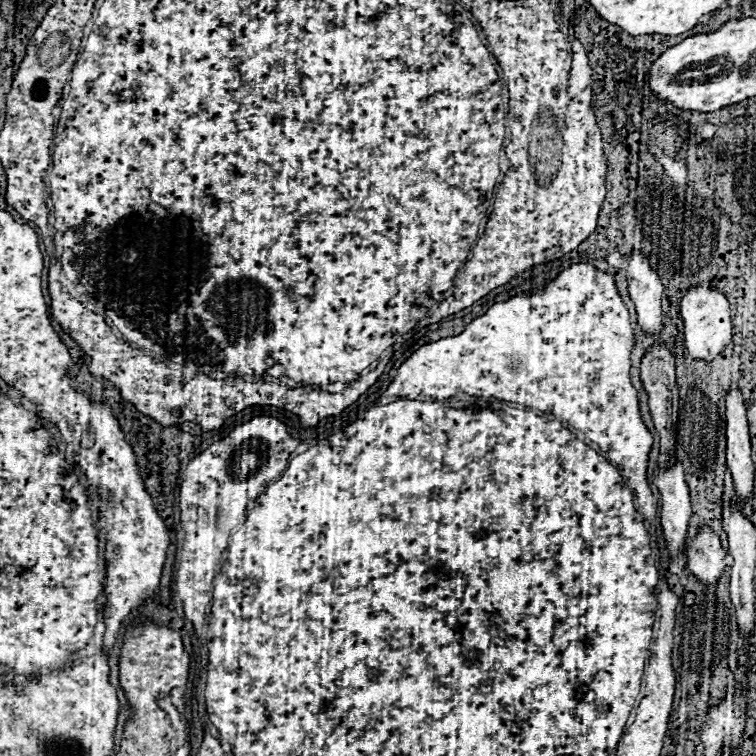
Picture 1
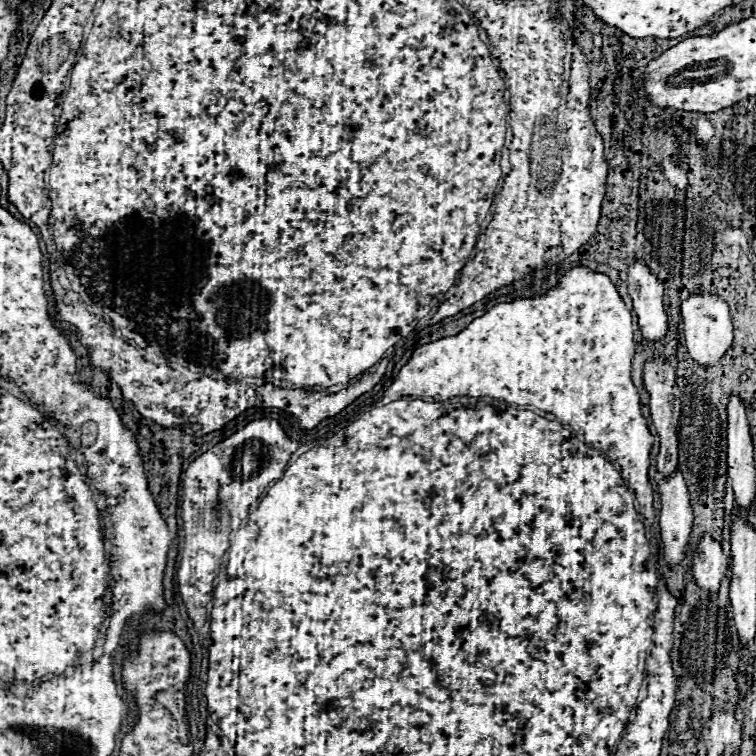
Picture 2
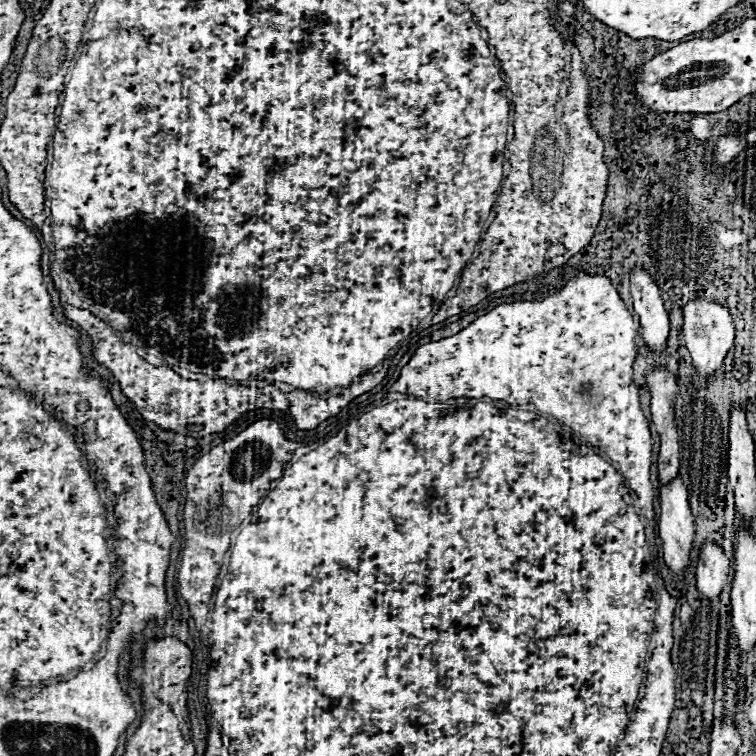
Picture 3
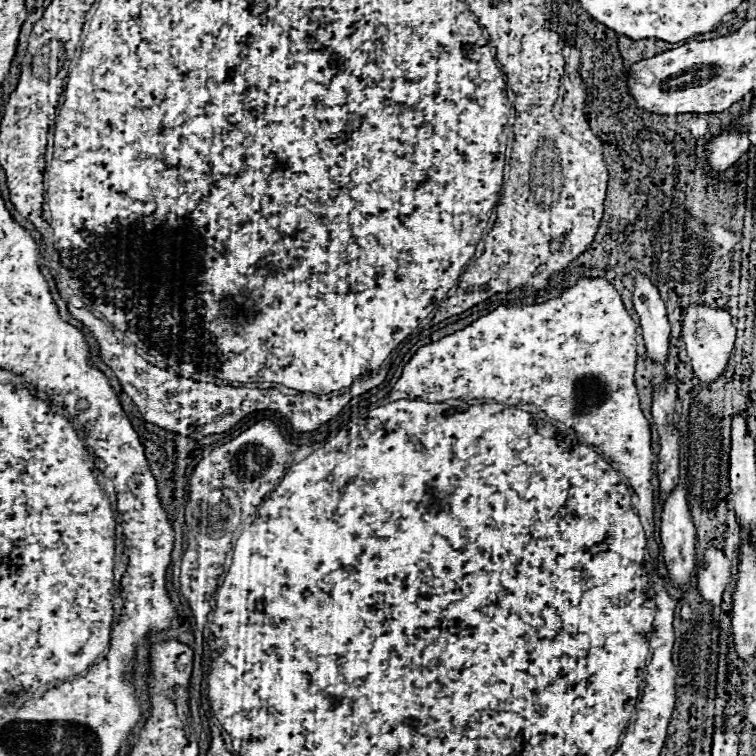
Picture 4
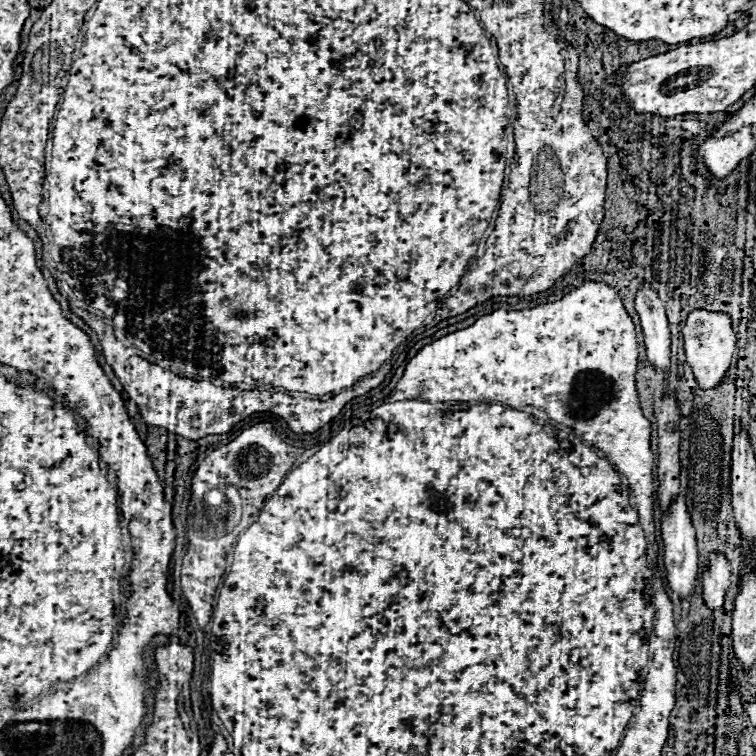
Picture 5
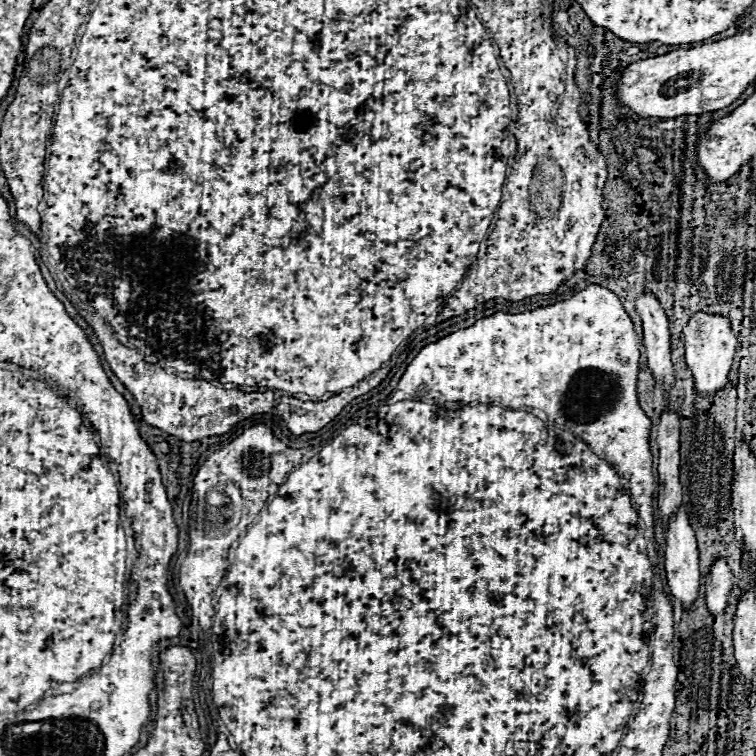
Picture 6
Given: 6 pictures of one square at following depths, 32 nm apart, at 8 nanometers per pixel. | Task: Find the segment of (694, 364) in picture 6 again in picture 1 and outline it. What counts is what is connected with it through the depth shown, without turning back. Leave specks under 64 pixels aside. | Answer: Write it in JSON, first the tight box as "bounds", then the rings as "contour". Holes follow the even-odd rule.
{"bounds":[680,284,732,362],"contour":[[[700,284],[690,288],[684,294],[680,302],[680,310],[684,320],[684,340],[690,356],[704,362],[716,360],[724,352],[724,348],[732,342],[732,322],[730,322],[728,300],[718,290],[710,290],[708,286]]]}

